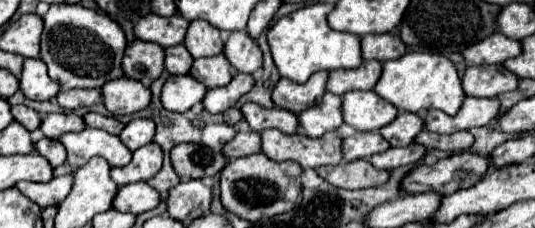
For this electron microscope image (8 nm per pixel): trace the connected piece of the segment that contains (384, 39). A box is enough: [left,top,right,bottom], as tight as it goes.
[362,34,406,62]

